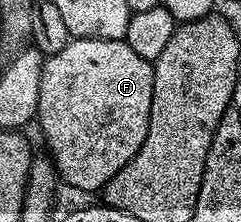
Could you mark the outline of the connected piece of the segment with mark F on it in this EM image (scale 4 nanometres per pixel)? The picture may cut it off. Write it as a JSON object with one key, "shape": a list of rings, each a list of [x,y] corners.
{"shape":[[[79,37],[71,39],[58,53],[51,53],[45,58],[42,67],[42,78],[40,79],[40,103],[38,104],[38,116],[36,125],[42,128],[42,137],[46,140],[48,156],[54,163],[54,168],[58,171],[58,176],[63,182],[66,181],[74,189],[83,189],[84,192],[90,193],[93,189],[98,191],[105,190],[106,184],[140,151],[144,139],[148,135],[148,123],[150,122],[150,112],[152,111],[152,91],[154,90],[154,67],[151,61],[136,55],[132,47],[123,39],[113,41],[112,39],[96,39],[95,37]]]}

